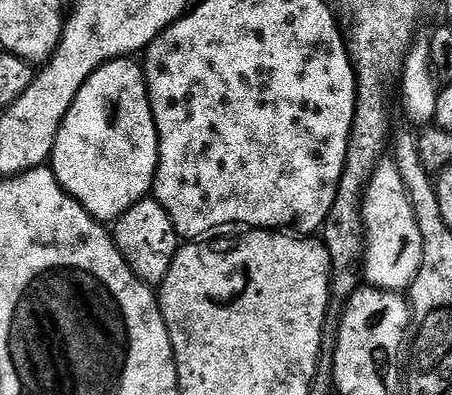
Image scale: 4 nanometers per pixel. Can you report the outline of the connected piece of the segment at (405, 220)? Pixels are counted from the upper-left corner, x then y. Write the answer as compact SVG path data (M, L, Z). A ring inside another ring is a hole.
M392 161L378 162L365 186L365 194L361 200L361 222L365 236L365 250L363 252L363 279L368 286L378 287L381 291L404 292L412 287L413 278L421 269L421 258L425 242L419 233L417 218L405 192L403 181L399 177L399 169Z

